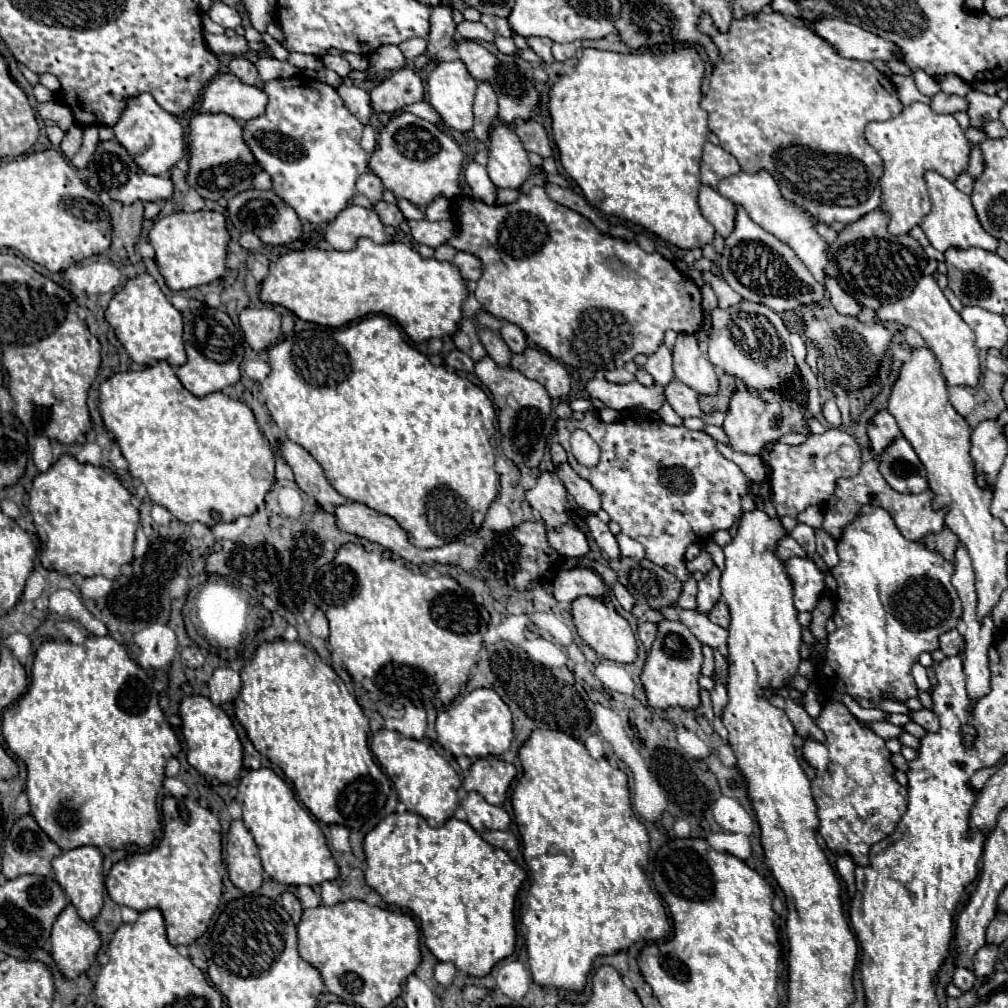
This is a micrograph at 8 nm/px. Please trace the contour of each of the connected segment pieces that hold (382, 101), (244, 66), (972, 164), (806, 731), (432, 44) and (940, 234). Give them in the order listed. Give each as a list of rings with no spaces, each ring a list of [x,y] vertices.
[[[409,67],[397,69],[371,91],[371,107],[377,113],[395,111],[417,101],[423,101],[423,79]]]
[[[235,57],[231,63],[229,63],[229,71],[237,77],[241,77],[241,81],[249,81],[249,85],[255,85],[257,83],[257,67],[255,63],[251,63],[247,57]]]
[[[977,147],[971,149],[971,161],[969,161],[969,167],[967,167],[967,173],[977,179],[981,175],[981,169],[983,169],[983,161],[981,161],[981,151]]]
[[[773,693],[771,697],[767,695],[767,699],[769,699],[775,707],[779,707],[779,709],[785,711],[785,715],[791,719],[795,731],[797,731],[801,737],[805,737],[805,739],[811,737],[811,739],[815,739],[815,741],[823,741],[823,739],[825,739],[823,731],[815,725],[815,721],[809,717],[809,713],[807,713],[799,703],[795,703],[793,699],[783,699],[783,697],[777,695],[777,693]]]
[[[437,5],[431,11],[431,31],[429,31],[429,55],[437,55],[443,47],[453,43],[453,31],[455,31],[455,21],[451,17],[451,7],[449,5]]]
[[[935,171],[925,173],[925,181],[929,187],[929,197],[931,197],[933,209],[921,223],[921,229],[927,235],[927,239],[931,241],[931,245],[941,253],[945,253],[947,249],[971,249],[971,247],[979,247],[979,249],[993,253],[997,249],[999,241],[981,227],[977,213],[971,205],[971,197],[961,193],[951,181],[947,181],[945,177],[941,177]]]

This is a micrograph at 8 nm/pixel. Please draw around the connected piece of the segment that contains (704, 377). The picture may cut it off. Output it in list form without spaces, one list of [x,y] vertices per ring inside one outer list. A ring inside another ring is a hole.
[[[679,335],[673,349],[675,377],[701,395],[717,393],[715,365],[701,353],[695,335]]]

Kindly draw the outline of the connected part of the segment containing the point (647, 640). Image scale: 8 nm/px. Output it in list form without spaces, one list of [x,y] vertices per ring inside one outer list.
[[[643,623],[643,625],[639,625],[639,639],[643,641],[643,645],[645,645],[647,651],[651,649],[651,643],[655,641],[655,635],[657,635],[657,625],[655,623]]]

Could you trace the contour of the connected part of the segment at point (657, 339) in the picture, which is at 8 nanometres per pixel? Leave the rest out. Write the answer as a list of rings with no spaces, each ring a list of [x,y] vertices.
[[[533,187],[529,191],[529,195],[521,193],[517,197],[517,201],[509,203],[509,205],[485,205],[471,197],[457,197],[457,199],[453,199],[453,219],[459,223],[459,233],[457,233],[457,237],[453,237],[447,243],[451,247],[455,247],[457,251],[469,251],[483,261],[483,277],[479,279],[477,289],[475,289],[477,301],[483,303],[487,313],[519,325],[531,343],[535,343],[539,349],[547,351],[551,357],[555,357],[567,365],[585,367],[585,369],[591,369],[597,375],[601,375],[607,371],[607,347],[609,347],[609,369],[615,369],[615,367],[623,367],[625,363],[633,361],[637,355],[647,355],[647,357],[653,355],[657,351],[657,347],[663,343],[663,335],[667,329],[673,329],[675,333],[697,333],[703,327],[701,291],[693,283],[693,279],[689,279],[685,273],[681,273],[671,261],[667,261],[657,251],[647,253],[635,241],[625,241],[619,237],[609,237],[609,235],[599,233],[597,227],[587,217],[551,201],[543,187]]]

